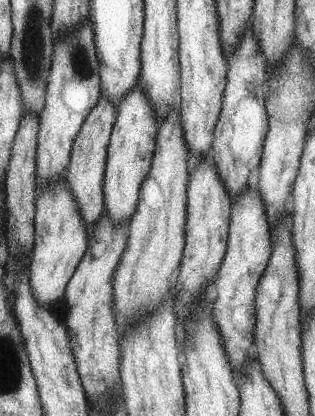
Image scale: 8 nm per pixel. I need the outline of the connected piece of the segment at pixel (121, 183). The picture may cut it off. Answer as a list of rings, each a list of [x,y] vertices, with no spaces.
[[[139,84],[131,86],[127,96],[116,106],[116,115],[110,130],[106,148],[106,161],[103,174],[103,210],[111,224],[129,224],[135,212],[139,187],[151,166],[155,150],[155,135],[158,126],[155,120],[155,110],[149,100],[143,96]]]

